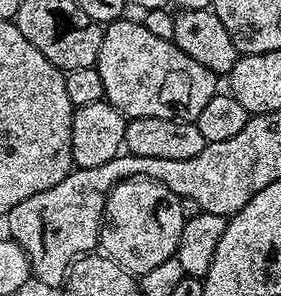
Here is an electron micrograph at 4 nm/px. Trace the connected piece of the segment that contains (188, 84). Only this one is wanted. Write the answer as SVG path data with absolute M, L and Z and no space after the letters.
M122 19L108 22L103 29L103 43L99 47L99 59L96 66L103 79L105 100L124 113L129 119L135 117L158 117L168 121L196 122L200 112L208 101L219 93L218 74L211 72L203 63L195 63L191 55L183 55L179 47L172 41L159 39L159 35L151 35L140 20Z

